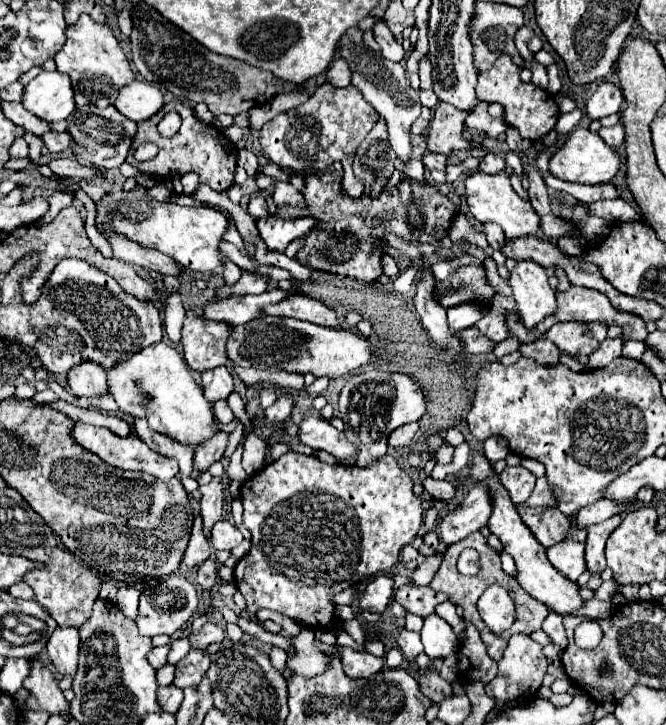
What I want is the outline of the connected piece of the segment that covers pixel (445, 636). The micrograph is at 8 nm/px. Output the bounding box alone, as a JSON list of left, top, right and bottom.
[421,615,457,661]

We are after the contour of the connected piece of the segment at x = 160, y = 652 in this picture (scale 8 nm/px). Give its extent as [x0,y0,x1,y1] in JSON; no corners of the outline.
[149,645,169,669]

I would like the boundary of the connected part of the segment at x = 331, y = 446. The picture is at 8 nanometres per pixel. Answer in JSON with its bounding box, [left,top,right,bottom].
[299,417,359,459]

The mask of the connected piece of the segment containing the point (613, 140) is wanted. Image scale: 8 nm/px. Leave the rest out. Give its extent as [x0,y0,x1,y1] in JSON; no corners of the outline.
[599,125,625,147]

